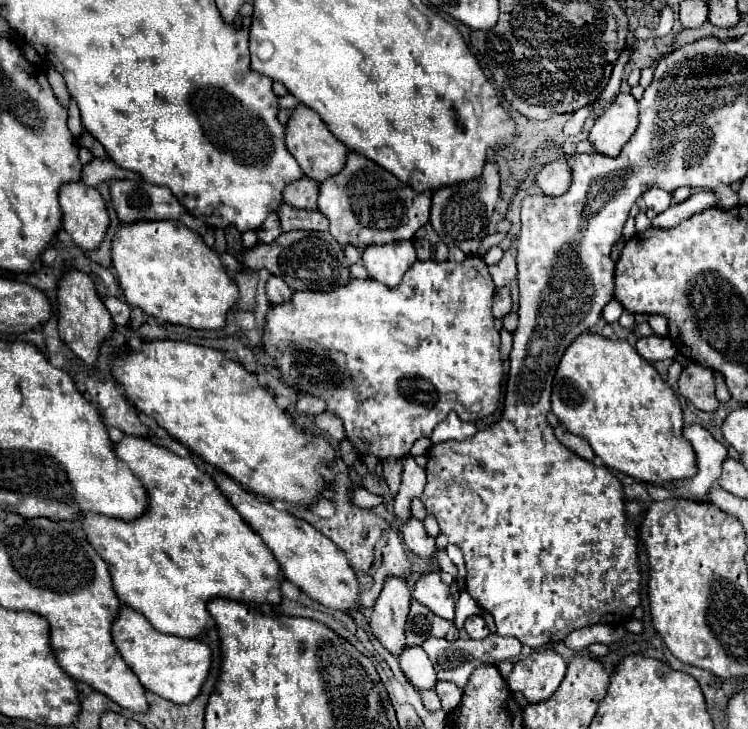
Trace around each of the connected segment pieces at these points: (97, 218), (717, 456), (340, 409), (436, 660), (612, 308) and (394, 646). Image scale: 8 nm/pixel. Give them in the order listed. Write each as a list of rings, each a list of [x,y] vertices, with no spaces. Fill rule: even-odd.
[[[82,181],[68,183],[68,185],[64,185],[64,189],[60,189],[60,205],[62,205],[62,213],[64,213],[64,217],[62,217],[64,231],[70,233],[74,243],[84,251],[98,249],[100,243],[104,241],[106,229],[110,225],[110,215],[108,215],[106,203],[104,203],[102,195],[98,193],[98,189],[88,187]]]
[[[698,423],[686,425],[684,437],[688,437],[688,441],[694,445],[698,457],[698,473],[692,479],[680,481],[672,489],[686,495],[706,495],[722,473],[722,463],[728,457],[728,449]]]
[[[468,257],[462,263],[416,261],[406,271],[398,287],[386,287],[384,283],[378,283],[374,279],[352,279],[346,287],[336,287],[332,291],[296,291],[292,301],[288,301],[286,305],[274,305],[268,311],[268,325],[264,329],[264,349],[268,357],[276,359],[286,383],[290,383],[300,393],[312,393],[326,399],[328,411],[336,413],[344,421],[346,437],[360,455],[376,455],[378,459],[404,457],[406,453],[410,453],[412,443],[420,437],[430,437],[432,429],[440,421],[444,421],[444,417],[450,411],[456,411],[456,415],[462,421],[478,421],[492,415],[498,409],[504,363],[500,359],[500,333],[494,329],[492,297],[494,297],[494,283],[482,257]]]
[[[488,635],[482,641],[474,641],[474,639],[456,639],[456,641],[446,641],[446,639],[436,639],[430,637],[428,641],[424,641],[424,651],[430,655],[430,661],[434,663],[436,669],[436,677],[438,681],[452,681],[458,687],[466,687],[468,677],[472,675],[472,671],[482,665],[482,663],[500,663],[506,659],[516,659],[520,655],[522,643],[516,641],[516,637],[500,637],[500,635]]]
[[[612,299],[604,309],[602,309],[602,317],[604,317],[604,321],[606,323],[614,323],[614,321],[618,321],[620,319],[620,315],[622,315],[622,311],[624,311],[624,307],[616,301],[616,299]]]
[[[388,577],[370,617],[370,629],[374,637],[394,657],[398,657],[406,649],[404,625],[410,611],[410,601],[410,587],[396,577]]]

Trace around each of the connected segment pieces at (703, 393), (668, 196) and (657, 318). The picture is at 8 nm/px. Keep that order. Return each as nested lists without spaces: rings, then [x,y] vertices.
[[[690,363],[682,369],[678,379],[680,393],[692,401],[700,411],[716,411],[718,399],[714,395],[714,371],[700,363]]]
[[[648,189],[644,195],[644,203],[648,209],[654,209],[656,213],[666,211],[674,201],[672,201],[672,193],[664,191],[664,189]]]
[[[650,315],[648,323],[650,323],[650,327],[654,329],[654,333],[656,333],[658,337],[666,337],[666,331],[668,331],[668,319],[666,319],[664,315]]]

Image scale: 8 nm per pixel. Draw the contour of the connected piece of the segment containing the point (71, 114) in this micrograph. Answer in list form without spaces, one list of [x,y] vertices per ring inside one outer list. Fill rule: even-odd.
[[[70,101],[70,107],[68,107],[68,127],[70,131],[78,137],[80,131],[82,131],[82,123],[80,123],[80,113],[78,113],[78,107],[74,101]]]

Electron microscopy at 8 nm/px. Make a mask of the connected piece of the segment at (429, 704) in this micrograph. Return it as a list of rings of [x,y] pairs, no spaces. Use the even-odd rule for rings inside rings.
[[[416,689],[416,691],[418,691],[418,695],[420,695],[420,699],[428,711],[440,709],[440,699],[436,695],[436,689]]]

